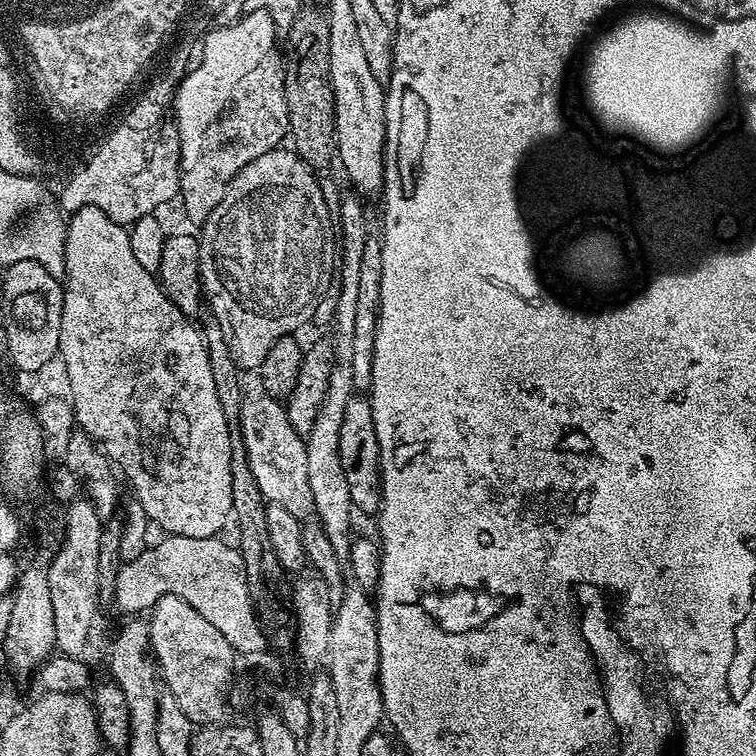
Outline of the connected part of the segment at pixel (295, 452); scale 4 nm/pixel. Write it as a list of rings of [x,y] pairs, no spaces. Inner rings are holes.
[[[249,383],[247,395],[240,403],[240,425],[246,446],[250,470],[258,482],[268,504],[277,504],[290,510],[300,521],[311,520],[316,515],[314,493],[310,490],[310,474],[306,472],[306,440],[290,426],[288,409],[277,397],[269,396],[259,383]]]

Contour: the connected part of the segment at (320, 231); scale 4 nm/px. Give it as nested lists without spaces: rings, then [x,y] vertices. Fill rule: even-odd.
[[[284,146],[276,147],[264,154],[260,158],[250,162],[240,171],[232,181],[228,183],[228,189],[222,202],[218,203],[217,208],[210,214],[207,221],[202,225],[199,233],[200,241],[200,282],[203,295],[206,297],[206,304],[212,307],[211,319],[218,322],[222,334],[226,338],[226,346],[230,350],[233,362],[237,369],[244,368],[259,369],[260,364],[270,354],[274,342],[278,342],[284,336],[291,336],[299,333],[299,328],[311,321],[312,315],[322,302],[323,296],[327,294],[334,284],[334,277],[338,272],[338,232],[334,227],[334,217],[327,209],[326,199],[324,199],[320,189],[320,181],[317,173],[296,153],[294,150],[287,150]]]

